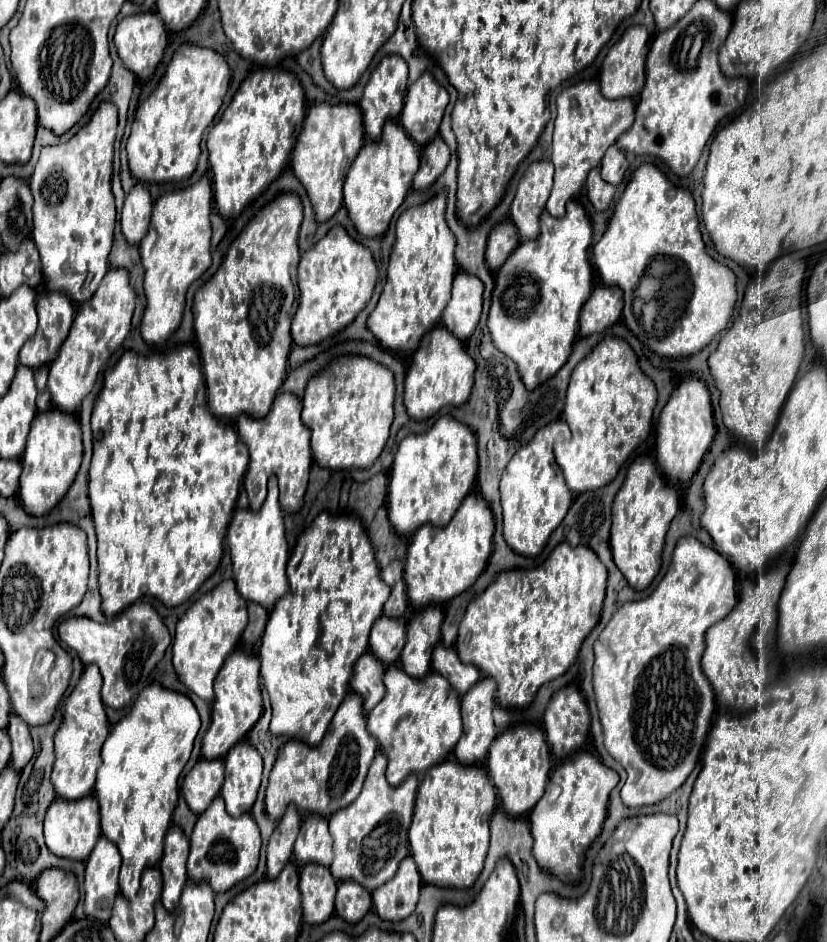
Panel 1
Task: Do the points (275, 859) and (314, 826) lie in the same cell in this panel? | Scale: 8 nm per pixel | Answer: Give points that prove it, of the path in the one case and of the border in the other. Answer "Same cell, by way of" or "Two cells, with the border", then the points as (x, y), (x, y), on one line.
Two cells, with the border (293, 861), (293, 847), (295, 841), (297, 840), (302, 825), (303, 815)

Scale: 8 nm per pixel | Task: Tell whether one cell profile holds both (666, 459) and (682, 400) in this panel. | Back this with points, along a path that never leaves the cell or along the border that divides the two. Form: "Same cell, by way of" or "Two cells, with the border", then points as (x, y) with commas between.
Same cell, by way of (667, 431), (672, 408)

